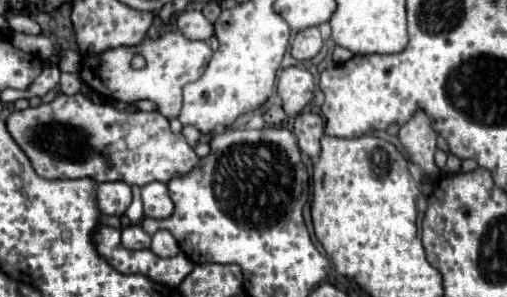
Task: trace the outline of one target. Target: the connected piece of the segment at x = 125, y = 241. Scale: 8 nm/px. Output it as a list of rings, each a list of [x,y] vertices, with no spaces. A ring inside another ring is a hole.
[[[131,224],[121,230],[121,244],[127,250],[145,250],[151,246],[151,236],[147,232],[143,232],[143,228],[139,224]]]

